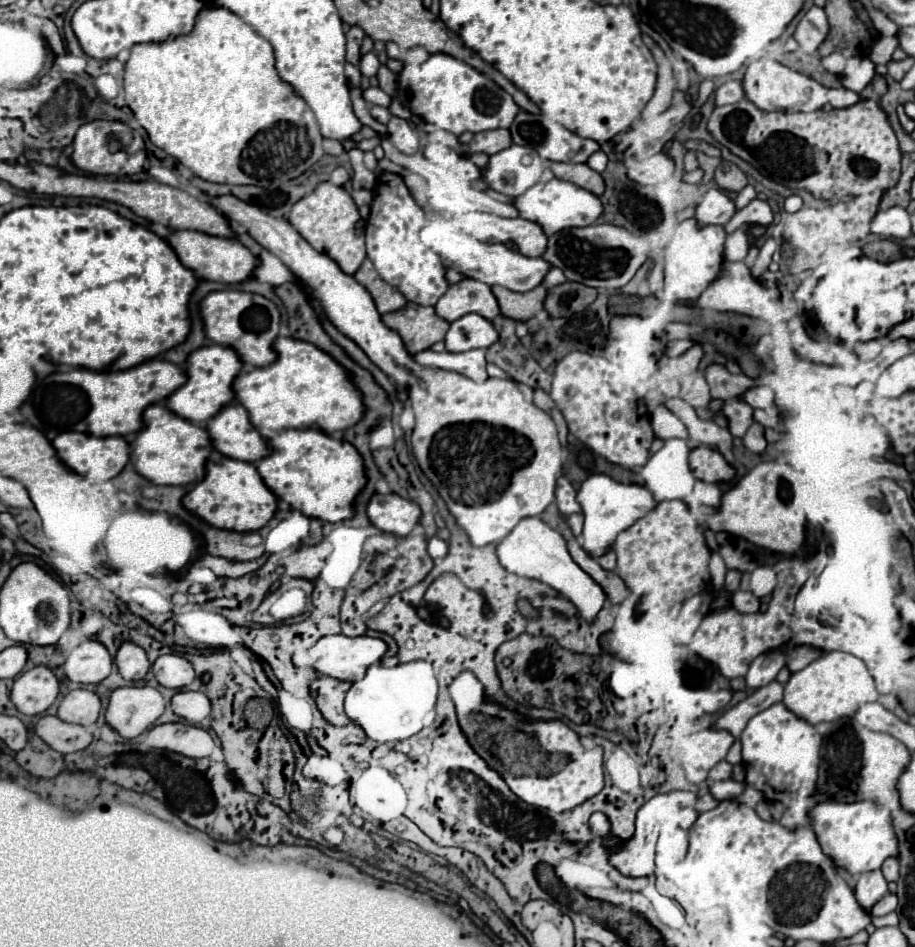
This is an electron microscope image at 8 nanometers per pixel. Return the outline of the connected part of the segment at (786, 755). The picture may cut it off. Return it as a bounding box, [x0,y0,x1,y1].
[742,702,898,874]

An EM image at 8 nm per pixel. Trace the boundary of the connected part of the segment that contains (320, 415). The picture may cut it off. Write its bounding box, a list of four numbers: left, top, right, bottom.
[234,336,364,434]

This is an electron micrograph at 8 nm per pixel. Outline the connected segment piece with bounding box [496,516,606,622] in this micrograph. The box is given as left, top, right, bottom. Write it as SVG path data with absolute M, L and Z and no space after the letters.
M538 516L520 520L518 526L496 546L496 556L510 574L540 580L550 588L554 588L556 592L564 594L578 608L580 616L588 622L596 618L596 614L606 602L606 594L602 592L602 588L568 554L566 540L560 536L560 532L552 530Z

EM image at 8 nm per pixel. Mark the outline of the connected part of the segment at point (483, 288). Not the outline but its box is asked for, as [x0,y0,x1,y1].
[434,278,500,322]

